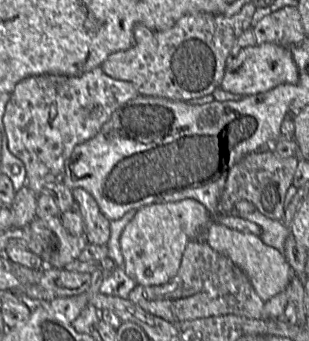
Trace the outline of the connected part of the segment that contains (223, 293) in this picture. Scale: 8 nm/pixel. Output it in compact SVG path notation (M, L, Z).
M190 241L182 255L177 274L167 283L137 285L127 298L146 312L167 321L186 321L234 314L264 318L264 304L248 276L227 256L215 251L206 241Z

